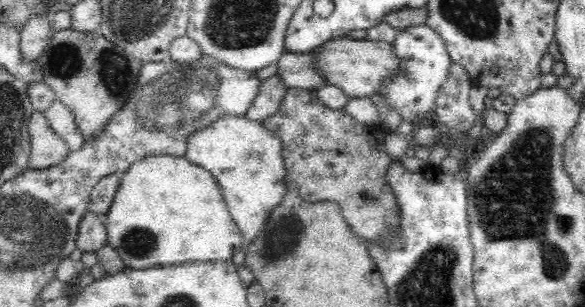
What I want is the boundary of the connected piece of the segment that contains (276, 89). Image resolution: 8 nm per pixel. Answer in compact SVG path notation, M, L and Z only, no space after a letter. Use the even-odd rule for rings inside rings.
M273 75L261 82L258 95L254 97L252 105L248 107L245 117L250 121L261 123L274 115L284 101L284 95L289 87L280 80L280 76Z

